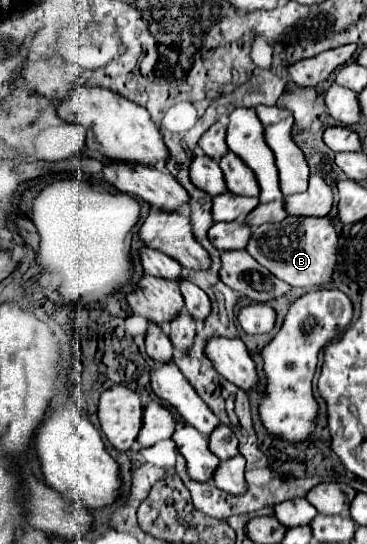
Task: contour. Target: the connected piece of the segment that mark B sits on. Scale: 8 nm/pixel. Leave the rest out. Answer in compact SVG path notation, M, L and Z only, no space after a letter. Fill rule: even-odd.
M286 217L278 223L252 227L252 237L246 245L246 251L272 275L280 277L292 287L324 287L332 281L336 247L338 235L328 217Z

